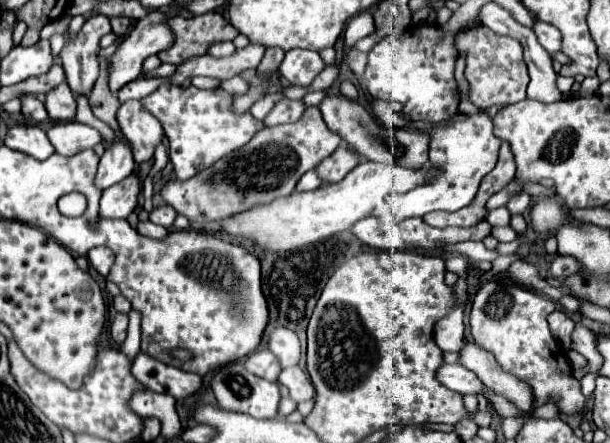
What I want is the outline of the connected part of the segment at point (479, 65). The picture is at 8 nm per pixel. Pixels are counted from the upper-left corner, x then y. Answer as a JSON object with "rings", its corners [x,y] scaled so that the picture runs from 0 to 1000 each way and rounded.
{"rings":[[[784,56],[764,70],[754,70],[748,84],[748,106],[754,120],[764,120],[764,160],[761,174],[770,187],[767,223],[784,246],[803,246],[807,237],[836,237],[862,223],[866,196],[866,151],[856,129],[852,93],[807,74],[800,61]]]}

